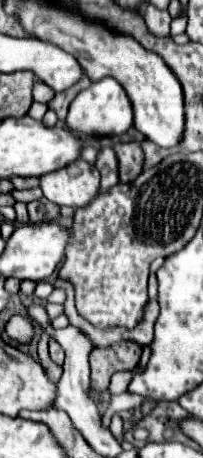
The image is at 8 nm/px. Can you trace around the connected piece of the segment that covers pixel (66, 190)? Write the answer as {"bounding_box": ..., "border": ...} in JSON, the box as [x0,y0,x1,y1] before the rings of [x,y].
{"bounding_box":[40,158,100,206],"border":[[[82,158],[40,178],[44,196],[58,206],[88,206],[100,192],[100,172]]]}

